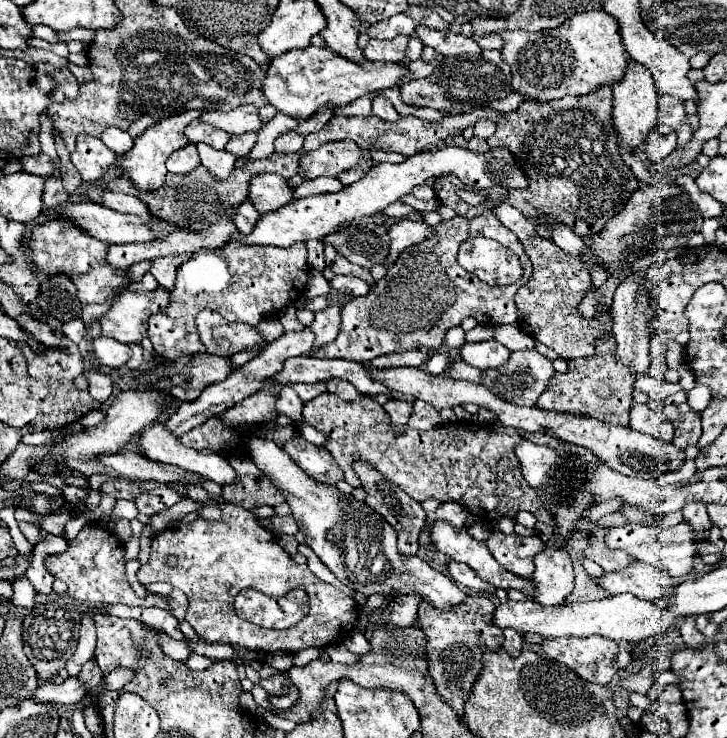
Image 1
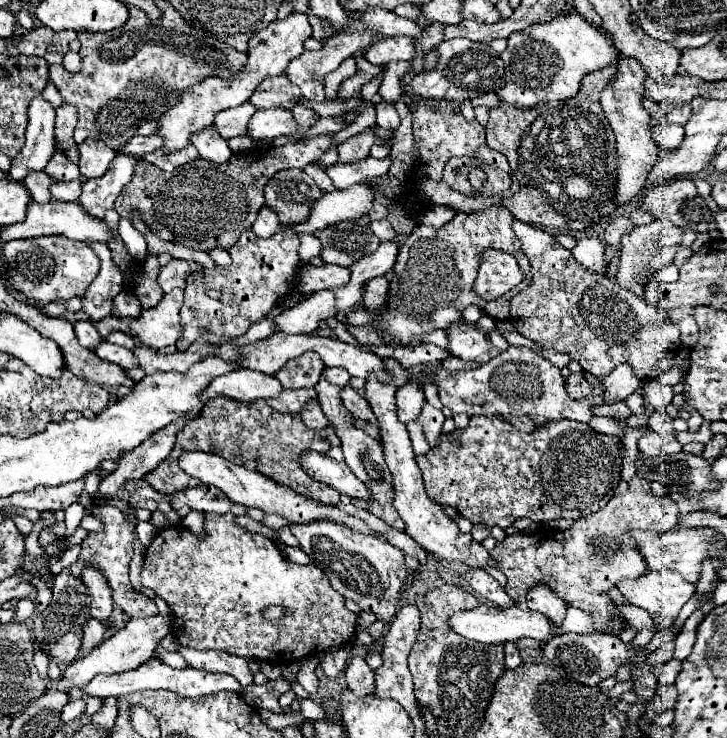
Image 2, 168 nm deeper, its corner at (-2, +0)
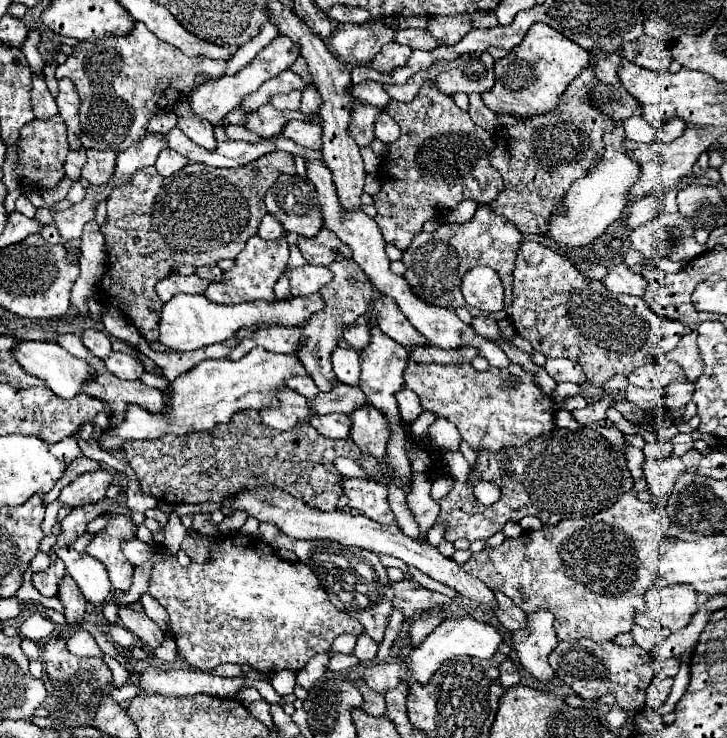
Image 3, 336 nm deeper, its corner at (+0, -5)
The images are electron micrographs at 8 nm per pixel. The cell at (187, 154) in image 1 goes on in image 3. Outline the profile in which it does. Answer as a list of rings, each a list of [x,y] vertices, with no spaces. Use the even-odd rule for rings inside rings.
[[[163,150],[163,152],[159,152],[155,168],[157,168],[157,172],[161,176],[171,176],[171,174],[179,172],[187,162],[189,160],[185,156],[181,156],[179,152],[175,152],[175,150]]]

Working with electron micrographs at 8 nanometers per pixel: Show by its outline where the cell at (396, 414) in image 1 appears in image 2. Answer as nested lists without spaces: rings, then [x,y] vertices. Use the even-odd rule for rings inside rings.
[[[409,381],[407,385],[399,387],[397,389],[397,407],[399,407],[399,417],[403,423],[409,423],[413,419],[417,419],[417,415],[421,413],[421,407],[425,403],[425,395],[423,395],[423,389],[415,383],[415,381]]]

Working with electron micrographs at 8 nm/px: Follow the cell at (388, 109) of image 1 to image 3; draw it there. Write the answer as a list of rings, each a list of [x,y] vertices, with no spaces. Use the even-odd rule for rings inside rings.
[[[385,110],[375,120],[375,136],[385,144],[391,144],[393,140],[399,138],[399,126],[395,124],[395,120]]]

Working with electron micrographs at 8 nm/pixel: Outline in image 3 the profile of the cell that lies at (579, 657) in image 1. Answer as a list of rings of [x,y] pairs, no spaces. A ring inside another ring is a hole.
[[[587,638],[581,640],[561,640],[557,648],[549,656],[549,664],[553,672],[579,696],[593,698],[603,696],[607,692],[615,694],[619,708],[625,712],[639,712],[645,706],[647,688],[657,674],[655,660],[639,646],[623,648],[613,642],[593,642]]]

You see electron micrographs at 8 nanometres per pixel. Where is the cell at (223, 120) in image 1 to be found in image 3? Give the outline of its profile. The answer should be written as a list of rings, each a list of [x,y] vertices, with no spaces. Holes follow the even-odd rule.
[[[291,120],[283,126],[281,132],[285,138],[311,148],[311,150],[319,150],[321,148],[321,128],[319,124],[311,124],[311,122],[301,122],[301,120]]]

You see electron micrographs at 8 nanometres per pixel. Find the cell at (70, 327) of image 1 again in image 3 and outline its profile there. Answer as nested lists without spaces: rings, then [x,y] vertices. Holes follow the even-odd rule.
[[[87,328],[87,330],[83,332],[81,340],[83,340],[85,348],[87,348],[91,354],[95,354],[97,358],[107,358],[109,352],[111,352],[111,340],[109,340],[109,336],[107,336],[105,332],[97,330],[97,328]]]

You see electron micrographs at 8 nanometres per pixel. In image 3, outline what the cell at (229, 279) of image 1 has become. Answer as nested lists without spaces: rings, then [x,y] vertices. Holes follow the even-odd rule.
[[[253,236],[247,240],[241,254],[235,258],[235,266],[225,272],[221,282],[211,282],[205,296],[215,304],[241,304],[241,302],[253,302],[253,300],[275,300],[273,286],[283,274],[289,260],[289,244],[285,236],[275,238],[271,242],[261,240],[259,236]]]

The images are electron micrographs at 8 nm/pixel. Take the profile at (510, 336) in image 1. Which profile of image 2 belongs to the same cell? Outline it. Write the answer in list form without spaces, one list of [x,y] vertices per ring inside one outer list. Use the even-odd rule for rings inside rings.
[[[543,349],[541,355],[543,355],[545,359],[549,359],[549,361],[551,361],[555,367],[559,367],[559,369],[563,369],[563,367],[567,367],[567,365],[571,363],[571,357],[569,357],[567,353],[559,353],[559,351],[553,351],[553,349]]]

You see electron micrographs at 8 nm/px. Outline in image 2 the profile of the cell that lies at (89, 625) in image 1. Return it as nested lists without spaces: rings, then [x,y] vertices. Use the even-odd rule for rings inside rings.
[[[89,619],[87,625],[85,625],[85,635],[83,635],[83,649],[81,649],[81,655],[89,653],[95,645],[99,645],[103,641],[103,635],[105,635],[107,627],[103,621],[97,621],[97,619]]]

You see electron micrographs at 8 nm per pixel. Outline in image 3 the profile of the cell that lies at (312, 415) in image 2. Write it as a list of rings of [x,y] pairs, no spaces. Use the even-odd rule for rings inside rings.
[[[325,414],[313,416],[309,424],[327,438],[347,438],[351,430],[351,418],[347,414]]]

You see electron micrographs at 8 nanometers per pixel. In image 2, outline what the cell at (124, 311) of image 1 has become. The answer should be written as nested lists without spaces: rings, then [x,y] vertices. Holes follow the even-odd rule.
[[[173,289],[167,293],[157,307],[143,309],[141,317],[131,323],[135,337],[151,347],[163,349],[167,345],[175,345],[181,339],[181,319],[179,311],[183,307],[183,291]]]

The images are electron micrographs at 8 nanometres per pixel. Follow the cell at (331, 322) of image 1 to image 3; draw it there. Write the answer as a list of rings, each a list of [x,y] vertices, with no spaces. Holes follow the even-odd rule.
[[[293,376],[293,378],[287,382],[287,388],[299,392],[301,396],[305,396],[305,398],[309,398],[309,400],[311,400],[313,396],[317,396],[317,392],[319,392],[319,388],[317,388],[315,382],[311,380],[311,376]]]

